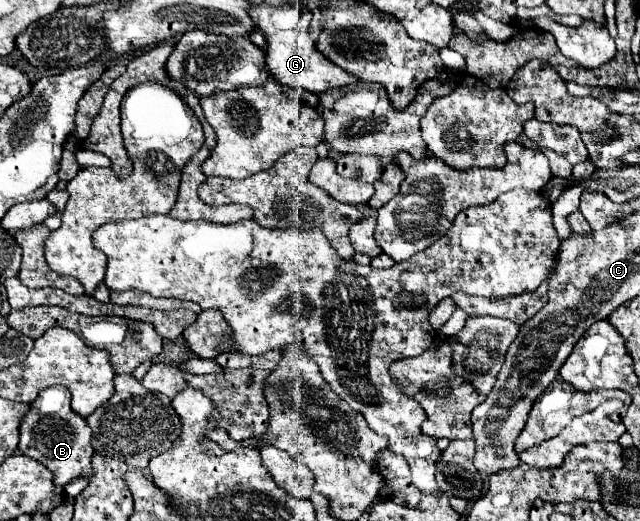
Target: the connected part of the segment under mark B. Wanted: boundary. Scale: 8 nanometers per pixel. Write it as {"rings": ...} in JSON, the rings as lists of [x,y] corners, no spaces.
{"rings":[[[61,386],[39,392],[35,402],[31,404],[29,414],[21,420],[21,428],[19,428],[21,430],[19,450],[25,456],[47,466],[53,472],[57,486],[65,486],[69,480],[79,476],[93,476],[91,430],[87,422],[71,410],[69,402],[71,402],[71,396]]]}

